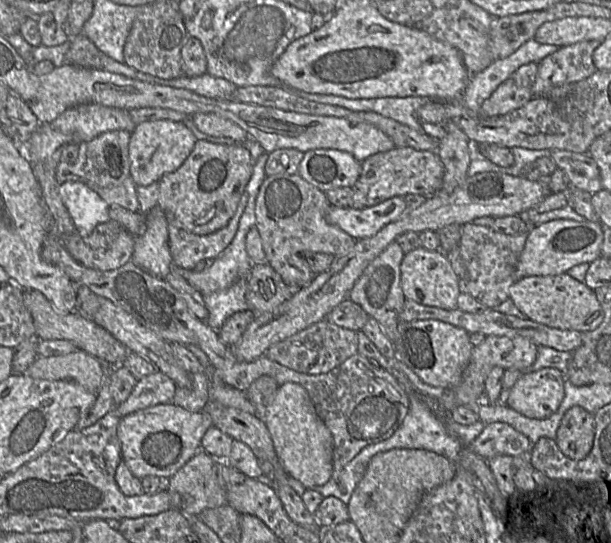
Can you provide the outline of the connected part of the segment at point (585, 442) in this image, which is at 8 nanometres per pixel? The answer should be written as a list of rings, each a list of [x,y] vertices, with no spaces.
[[[572,406],[562,417],[554,441],[565,456],[581,460],[590,453],[594,435],[594,414],[580,406]]]

